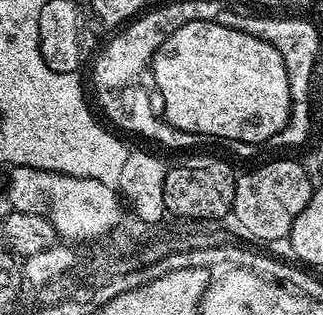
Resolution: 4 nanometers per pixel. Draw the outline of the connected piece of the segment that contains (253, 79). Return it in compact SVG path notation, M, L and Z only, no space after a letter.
M200 19L193 23L185 23L185 27L177 27L165 43L156 51L155 57L151 60L150 76L153 78L154 88L157 90L157 97L163 100L161 105L161 116L174 127L186 133L200 133L202 137L218 137L224 141L244 141L253 147L259 144L270 142L273 135L277 135L285 127L285 123L291 114L291 100L289 99L289 75L285 75L285 63L281 63L281 55L277 55L277 47L249 35L245 31L237 31L233 27L225 27L213 19Z

